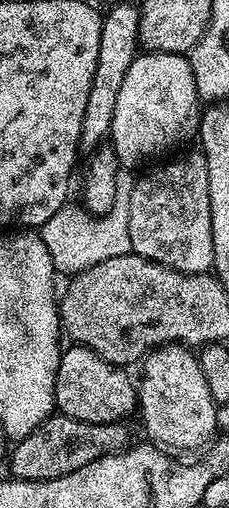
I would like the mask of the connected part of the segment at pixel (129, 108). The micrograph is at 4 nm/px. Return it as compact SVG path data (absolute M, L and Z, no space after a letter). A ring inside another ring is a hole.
M146 51L139 53L128 65L128 73L124 73L124 85L120 85L120 93L116 93L116 113L112 113L112 125L108 136L119 164L134 167L145 159L154 159L181 143L186 143L197 136L200 122L200 96L196 89L196 77L192 73L192 65L186 55L176 53L160 53Z

